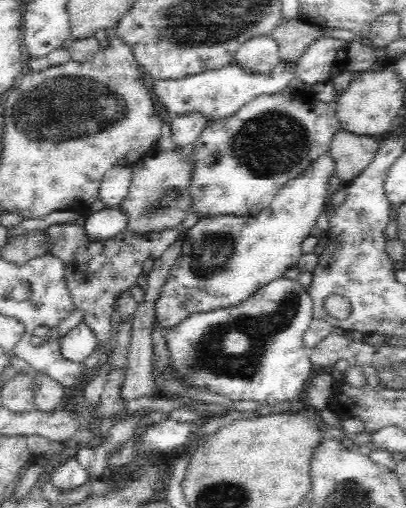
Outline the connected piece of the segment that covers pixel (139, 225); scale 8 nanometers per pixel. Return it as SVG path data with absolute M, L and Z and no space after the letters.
M173 144L171 148L162 148L153 155L137 160L132 166L132 176L129 193L121 198L117 211L123 213L127 218L125 231L137 236L148 237L151 233L164 233L179 228L189 213L194 212L196 197L192 193L193 169L195 169L195 158L193 158L193 146L186 148Z

